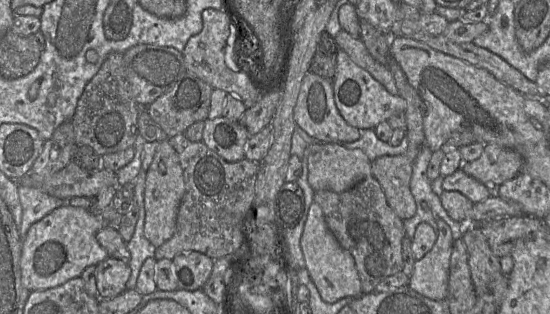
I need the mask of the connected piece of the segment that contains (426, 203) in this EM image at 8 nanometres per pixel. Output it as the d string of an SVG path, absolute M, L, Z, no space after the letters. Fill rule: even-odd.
M425 145L413 163L410 189L416 203L416 214L403 221L405 235L413 240L416 228L420 223L429 224L437 235L438 226L434 216L439 216L450 226L455 240L460 239L467 223L453 220L442 206L440 195L444 191L442 188L444 177L440 175L438 179L431 182L427 176L432 154L433 151Z

